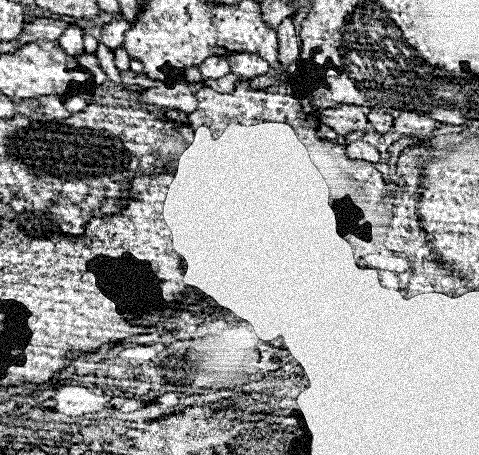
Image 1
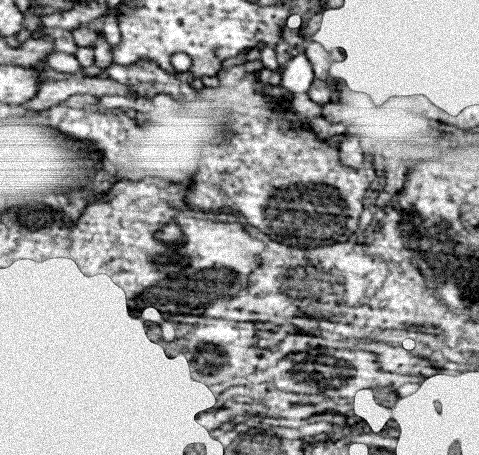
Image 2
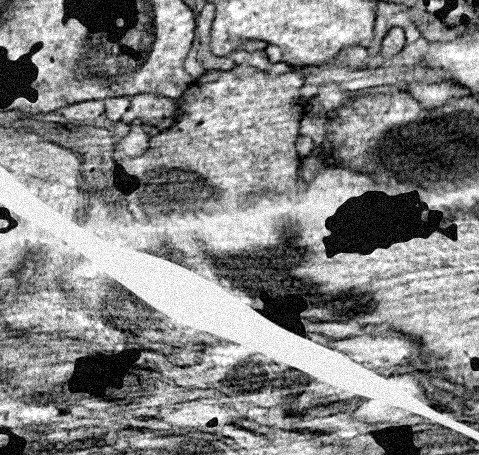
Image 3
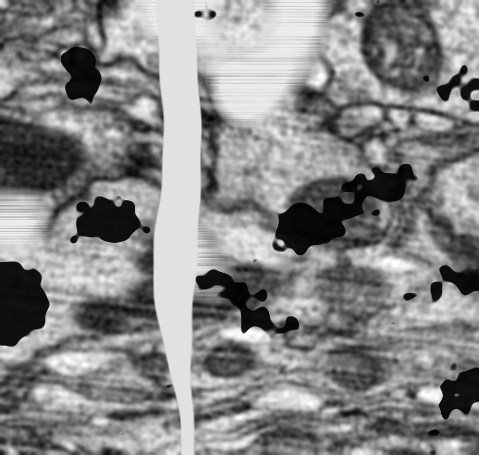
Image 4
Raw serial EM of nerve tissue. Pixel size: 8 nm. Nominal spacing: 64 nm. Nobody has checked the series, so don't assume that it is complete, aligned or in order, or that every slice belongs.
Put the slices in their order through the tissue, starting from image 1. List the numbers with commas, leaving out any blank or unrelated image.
1, 3, 4, 2

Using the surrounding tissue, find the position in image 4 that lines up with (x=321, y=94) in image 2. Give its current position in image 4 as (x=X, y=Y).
(x=341, y=94)

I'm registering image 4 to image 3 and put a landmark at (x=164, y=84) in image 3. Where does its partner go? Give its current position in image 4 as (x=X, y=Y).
(x=350, y=95)

